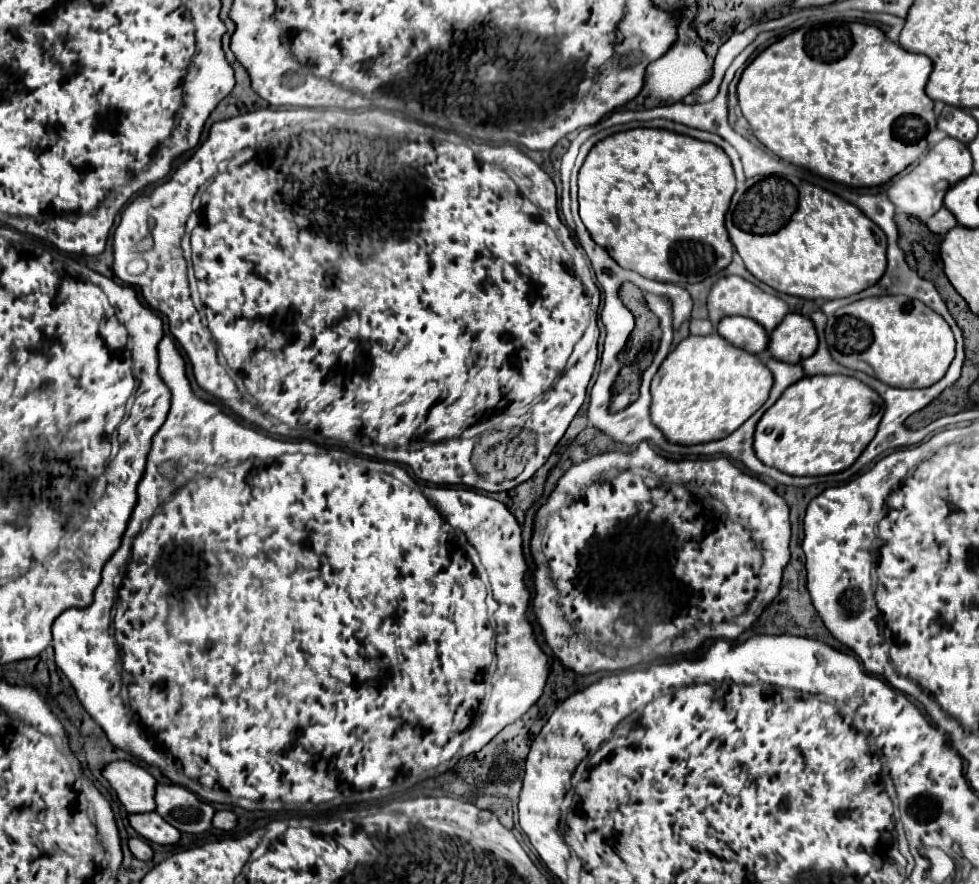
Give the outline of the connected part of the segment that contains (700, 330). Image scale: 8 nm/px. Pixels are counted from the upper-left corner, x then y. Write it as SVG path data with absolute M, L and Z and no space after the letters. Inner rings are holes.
M690 320L690 334L712 334L714 326L710 320Z

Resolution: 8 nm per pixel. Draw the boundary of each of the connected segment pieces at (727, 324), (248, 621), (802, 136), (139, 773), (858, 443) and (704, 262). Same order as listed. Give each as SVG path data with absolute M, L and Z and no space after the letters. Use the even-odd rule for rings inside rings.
M726 316L726 320L720 320L716 326L718 334L728 340L730 344L752 352L752 354L762 354L768 348L768 334L766 330L744 316Z
M165 334L157 349L160 354L160 376L172 390L172 408L164 426L152 440L145 472L138 484L138 504L132 516L138 520L150 520L150 526L134 539L132 558L126 567L128 574L124 574L122 588L118 590L118 612L114 616L114 624L110 608L114 606L116 590L112 590L112 594L96 594L95 590L92 606L84 610L70 608L52 624L56 664L74 686L76 696L86 712L106 732L108 740L126 752L132 750L130 744L140 742L138 738L146 740L146 748L156 754L160 766L166 768L168 764L168 768L176 768L170 780L174 784L186 786L208 802L240 804L236 802L238 798L250 798L254 802L280 800L284 802L286 810L298 809L306 802L320 804L330 800L334 800L335 807L352 806L362 801L386 798L390 793L406 791L418 782L450 770L460 758L480 750L480 746L488 744L494 734L516 722L532 704L536 704L548 678L548 656L540 648L534 636L534 626L526 616L530 604L530 590L526 586L528 564L522 552L522 528L514 514L502 502L478 494L476 490L438 486L420 488L416 482L404 482L404 476L398 476L394 470L384 470L382 466L374 470L368 468L364 460L360 464L352 462L348 460L349 454L342 451L326 449L308 440L274 439L256 432L254 428L238 424L216 404L204 402L192 392L186 378L184 358L170 336ZM460 532L464 532L466 542L476 548L482 564L486 566L492 594L498 602L494 628L498 658L496 670L490 679L492 690L486 706L486 672L492 662L492 626L488 622L484 604L484 584L464 552Z
M828 22L828 24L816 24L816 26L804 26L800 30L794 30L786 34L784 38L770 44L764 52L760 52L742 72L742 78L738 82L738 102L742 108L744 118L750 124L752 134L778 158L802 166L806 170L812 170L828 180L852 186L852 188L866 188L866 186L880 186L886 184L890 178L894 178L898 172L902 172L908 164L912 164L924 150L926 150L926 136L936 128L936 116L934 116L934 102L926 96L924 86L928 82L928 76L932 72L932 62L928 56L912 54L900 48L900 44L886 38L886 34L872 26L862 22Z
M114 760L102 768L102 776L110 782L118 800L130 814L152 812L156 808L154 806L156 780L144 768L128 760Z
M806 376L786 388L754 432L756 456L792 476L822 476L850 468L874 438L884 414L882 398L850 376Z
M634 128L600 140L578 174L580 218L598 246L606 248L622 268L650 280L694 284L722 272L734 254L724 216L736 190L730 158L722 148L690 136L656 128Z

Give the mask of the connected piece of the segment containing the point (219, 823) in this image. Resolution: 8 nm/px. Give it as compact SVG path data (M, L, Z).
M218 810L214 814L212 826L218 828L218 830L234 830L234 826L236 826L236 814L232 810Z

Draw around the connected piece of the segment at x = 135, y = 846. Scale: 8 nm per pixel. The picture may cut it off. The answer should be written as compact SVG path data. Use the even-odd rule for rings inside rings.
M130 838L128 840L128 848L138 860L150 860L152 858L152 848L140 838Z

